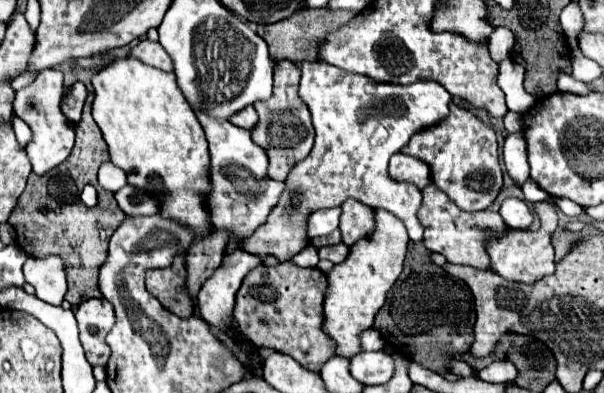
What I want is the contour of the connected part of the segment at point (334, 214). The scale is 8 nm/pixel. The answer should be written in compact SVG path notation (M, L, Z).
M323 208L311 212L307 218L307 236L313 240L331 234L339 226L339 216L341 208Z

